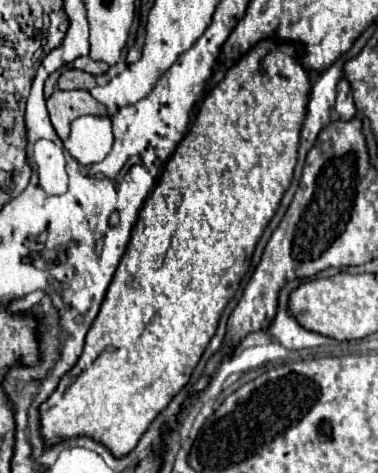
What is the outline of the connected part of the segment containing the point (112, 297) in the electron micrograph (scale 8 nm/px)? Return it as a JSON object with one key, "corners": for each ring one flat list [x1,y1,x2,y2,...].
{"corners":[[266,39,266,41,260,41,250,53,240,57,226,71,224,79,204,99,194,125,190,127,186,137,178,143,174,155,166,161,164,171,162,171,162,175,158,179,158,185,154,187,154,191,148,195,144,207,140,209,140,215,138,215,138,221,136,221,136,225,132,229,126,253,120,259,118,269,114,273,114,279,112,279,112,283,110,283,110,287,106,291,106,297,104,297,102,305,100,305,100,311,98,311,94,323,88,329,80,359,58,381,58,387,54,389,54,393,38,409,40,435,42,435,44,445,50,447,50,445,56,445,56,443,60,443,64,439,86,435,86,437,92,437,94,441,102,443,104,447,108,447,114,457,124,457,138,445,138,441,142,439,142,435,146,433,150,423,166,409,166,405,172,401,172,397,190,381,190,375,192,375,194,367,198,365,204,349,208,347,212,335,216,333,216,327,218,327,218,321,220,321,220,315,222,315,224,307,234,297,234,293,240,287,240,281,242,281,246,269,250,267,252,251,254,251,264,227,268,225,268,221,276,213,278,203,282,199,282,193,290,185,292,171,294,171,294,165,296,165,298,135,300,135,300,127,302,127,302,121,304,121,304,115,306,115,308,91,310,91,310,77,308,77,308,73,302,69,302,65,296,59,296,47,292,43,278,43,274,39]]}

